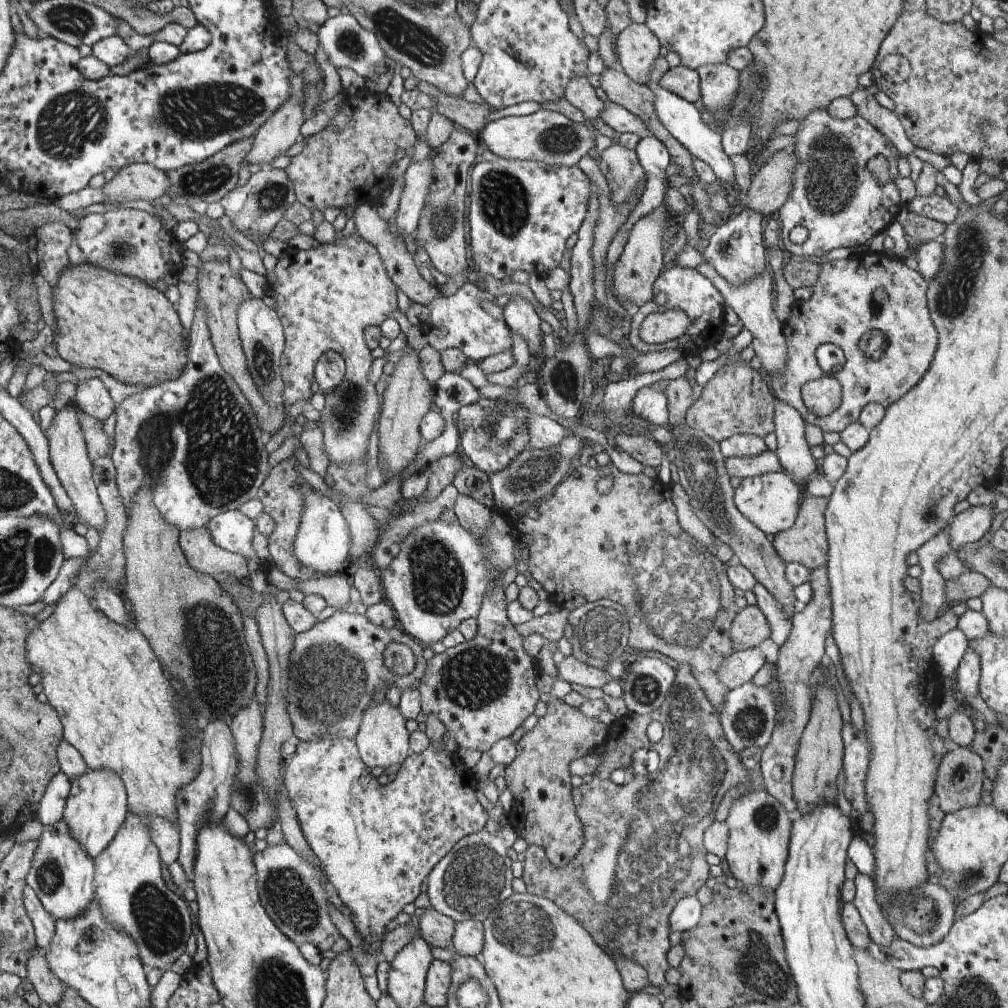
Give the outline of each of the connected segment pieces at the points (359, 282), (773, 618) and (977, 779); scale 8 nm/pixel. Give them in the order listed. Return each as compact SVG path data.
M357 228L355 231L346 236L342 232L337 234L338 240L336 242L330 242L321 244L317 248L310 248L308 250L299 250L296 247L288 247L278 259L278 262L275 266L275 279L273 280L274 285L274 298L276 299L276 304L278 307L278 314L282 314L282 322L286 322L286 336L285 336L285 347L286 354L282 355L282 358L286 358L286 386L284 390L285 404L286 406L291 406L299 400L310 400L312 396L312 380L314 380L314 366L317 366L316 362L321 360L321 357L324 356L326 352L336 351L340 353L345 359L345 378L340 385L337 386L337 389L330 394L325 396L325 405L323 410L321 410L321 419L320 421L324 424L324 440L326 452L328 453L330 463L336 463L337 465L353 465L353 462L361 463L366 460L367 446L370 434L376 424L376 417L378 417L378 404L381 400L376 393L375 385L368 381L368 372L372 366L372 352L367 342L364 342L365 338L362 338L362 328L366 328L370 322L364 322L364 324L356 324L352 320L386 320L386 318L393 318L394 310L398 308L398 300L396 300L396 286L394 286L394 281L391 278L388 278L388 271L385 269L384 260L381 258L381 255L378 254L378 249L369 243L366 239L363 239Z
M756 583L752 591L757 598L757 605L768 619L771 628L770 637L781 647L789 637L792 617L784 612L782 606L775 601L773 594L770 594L763 584Z
M969 747L948 751L939 764L935 794L945 813L974 806L981 801L985 773L982 757Z

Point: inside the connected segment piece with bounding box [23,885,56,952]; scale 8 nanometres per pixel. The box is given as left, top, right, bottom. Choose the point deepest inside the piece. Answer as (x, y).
(44, 923)

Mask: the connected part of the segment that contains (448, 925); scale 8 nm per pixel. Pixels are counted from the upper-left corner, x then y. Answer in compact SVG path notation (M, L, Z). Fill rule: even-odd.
M430 906L425 914L418 918L419 934L430 947L452 949L455 920Z

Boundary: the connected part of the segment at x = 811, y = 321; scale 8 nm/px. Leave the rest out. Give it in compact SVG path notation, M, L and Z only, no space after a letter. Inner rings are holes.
M872 250L862 256L821 261L821 271L813 286L812 296L807 301L792 304L791 315L782 324L787 342L786 370L782 375L772 375L769 381L772 394L778 400L793 406L808 425L816 425L822 432L840 434L850 423L858 422L862 409L868 403L876 403L887 409L914 388L930 368L939 338L927 303L928 282L919 272L906 267L903 261L897 256L889 258L884 252L875 253ZM876 288L883 288L888 294L888 299L882 305L876 304L872 299ZM825 342L839 346L846 362L843 369L834 374L841 386L841 403L830 414L818 416L805 405L801 386L826 376L814 355L818 346Z

